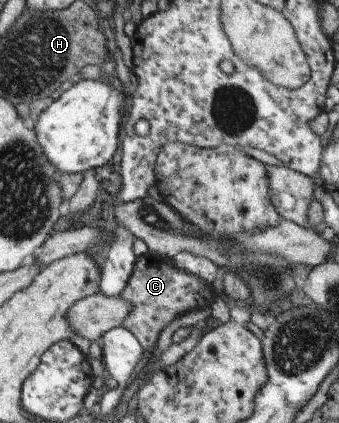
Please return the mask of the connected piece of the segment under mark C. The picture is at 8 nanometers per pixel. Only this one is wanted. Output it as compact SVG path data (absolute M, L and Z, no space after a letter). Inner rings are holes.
M148 251L136 257L132 274L119 296L132 306L130 314L122 320L121 326L132 333L143 352L150 352L167 324L188 310L209 306L214 294L208 284L202 282L200 278L174 268L170 259Z

